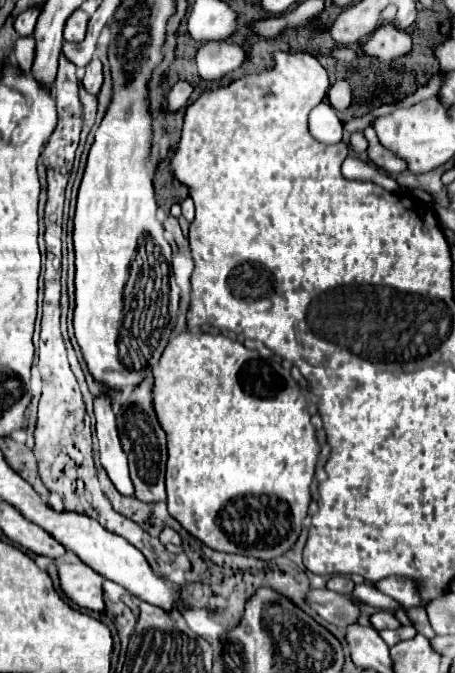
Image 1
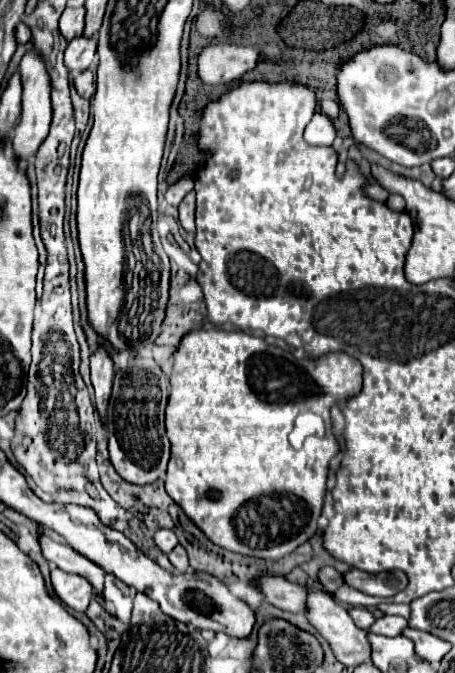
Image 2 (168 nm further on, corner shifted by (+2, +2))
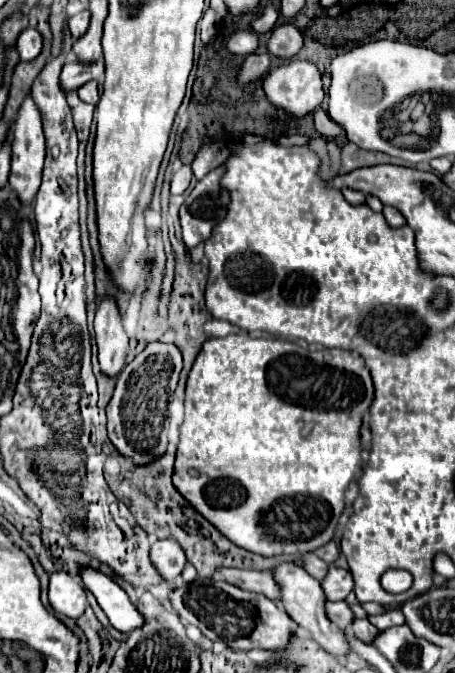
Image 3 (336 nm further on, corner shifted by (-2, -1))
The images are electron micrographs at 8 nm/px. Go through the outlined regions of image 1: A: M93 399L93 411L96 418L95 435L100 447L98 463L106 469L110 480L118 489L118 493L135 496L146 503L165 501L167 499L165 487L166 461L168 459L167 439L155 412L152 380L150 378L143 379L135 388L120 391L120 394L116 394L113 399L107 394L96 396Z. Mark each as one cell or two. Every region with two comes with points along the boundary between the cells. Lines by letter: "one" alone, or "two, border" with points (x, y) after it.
A: two, border (112, 399), (116, 433), (119, 437), (124, 456), (127, 459), (128, 475), (135, 495)

